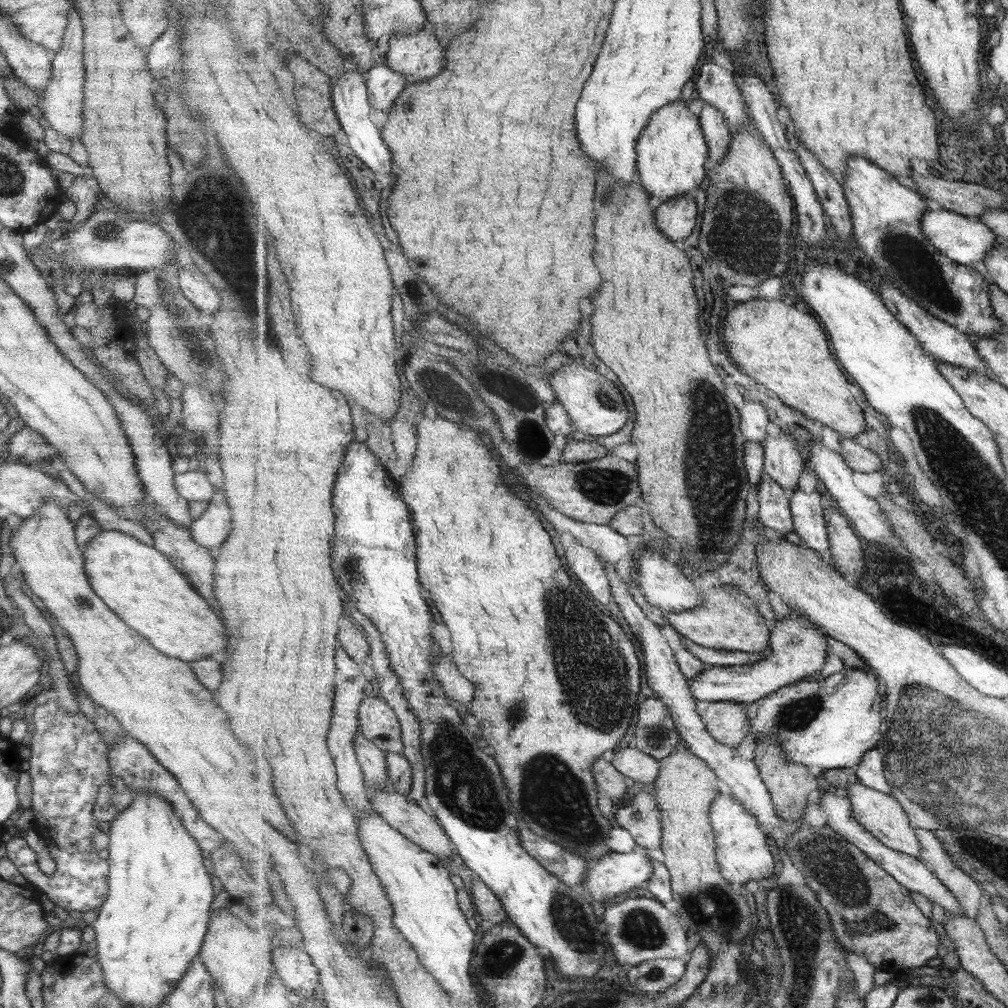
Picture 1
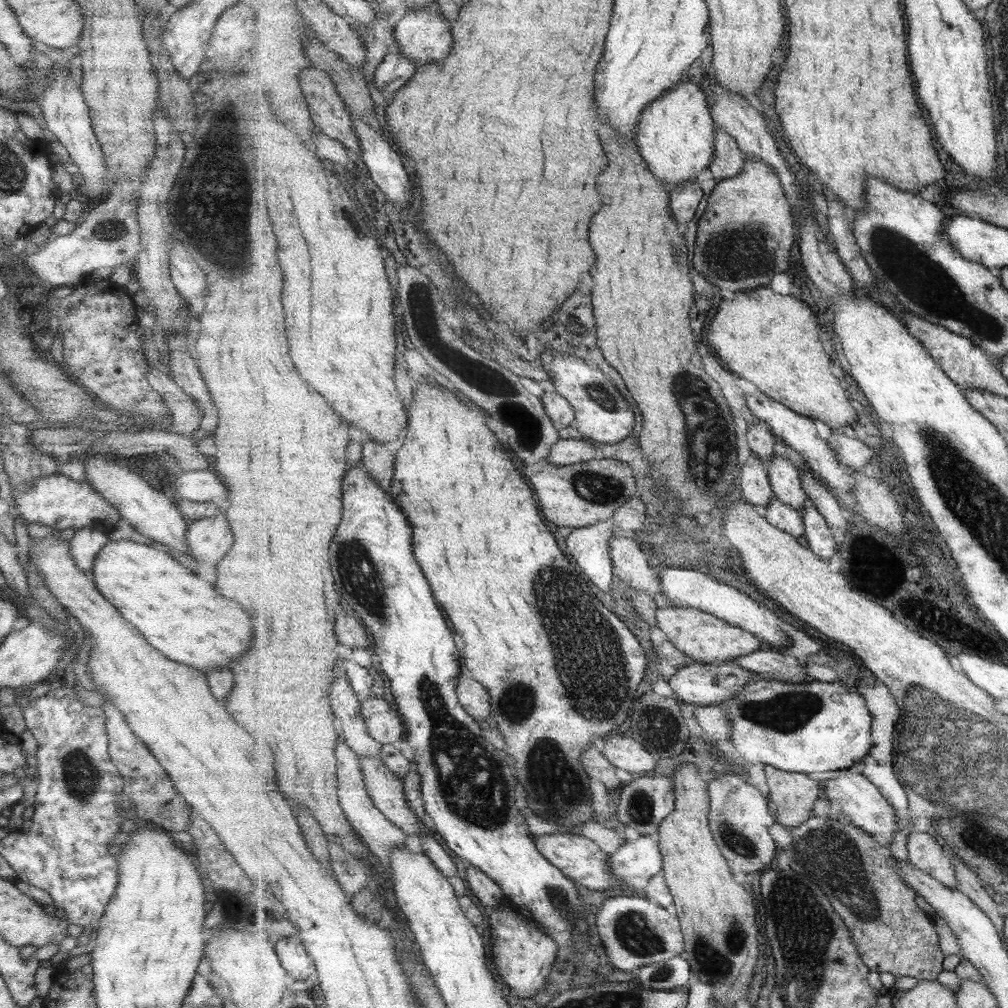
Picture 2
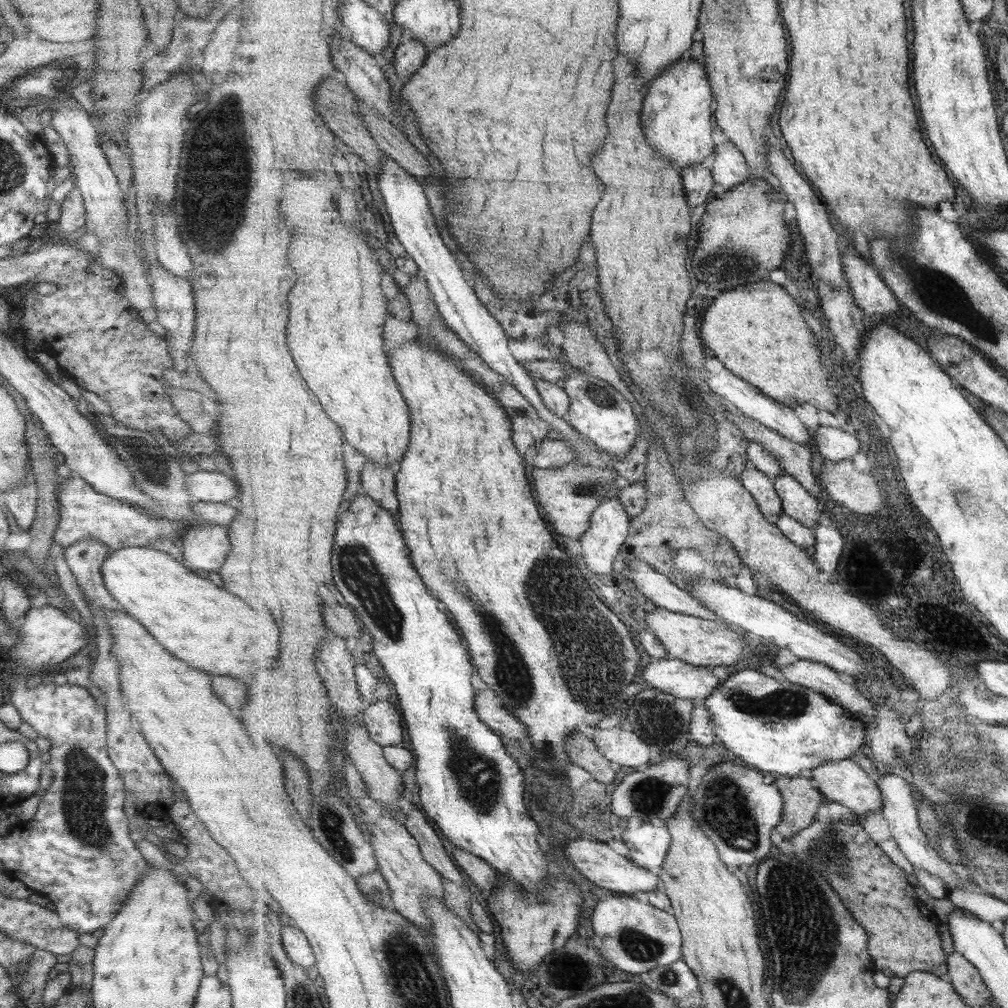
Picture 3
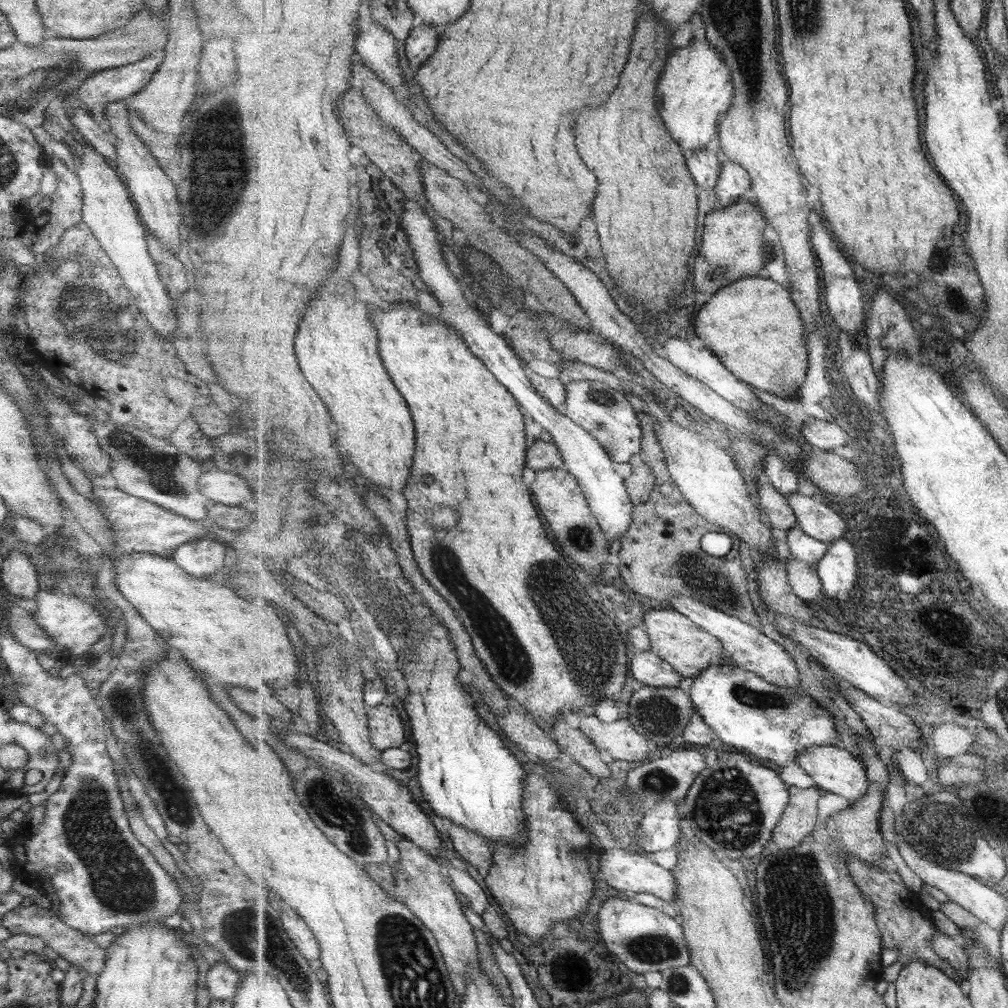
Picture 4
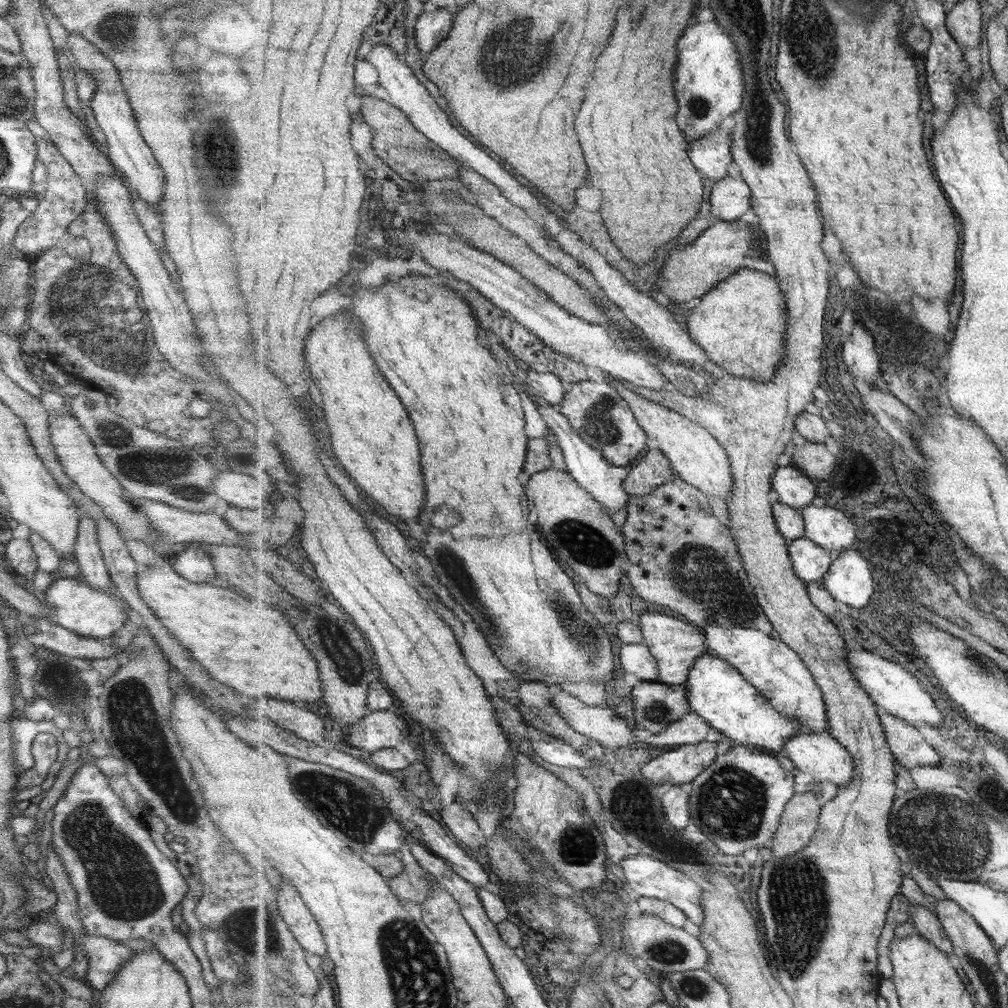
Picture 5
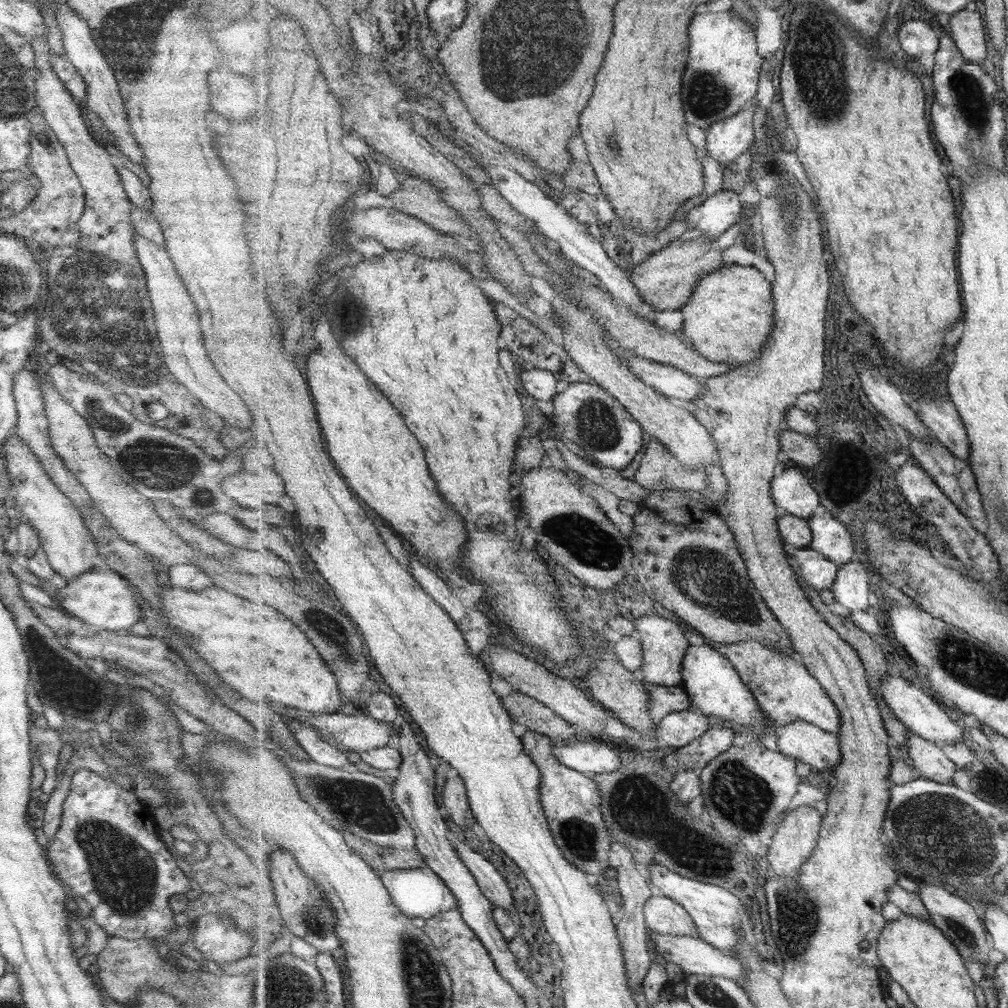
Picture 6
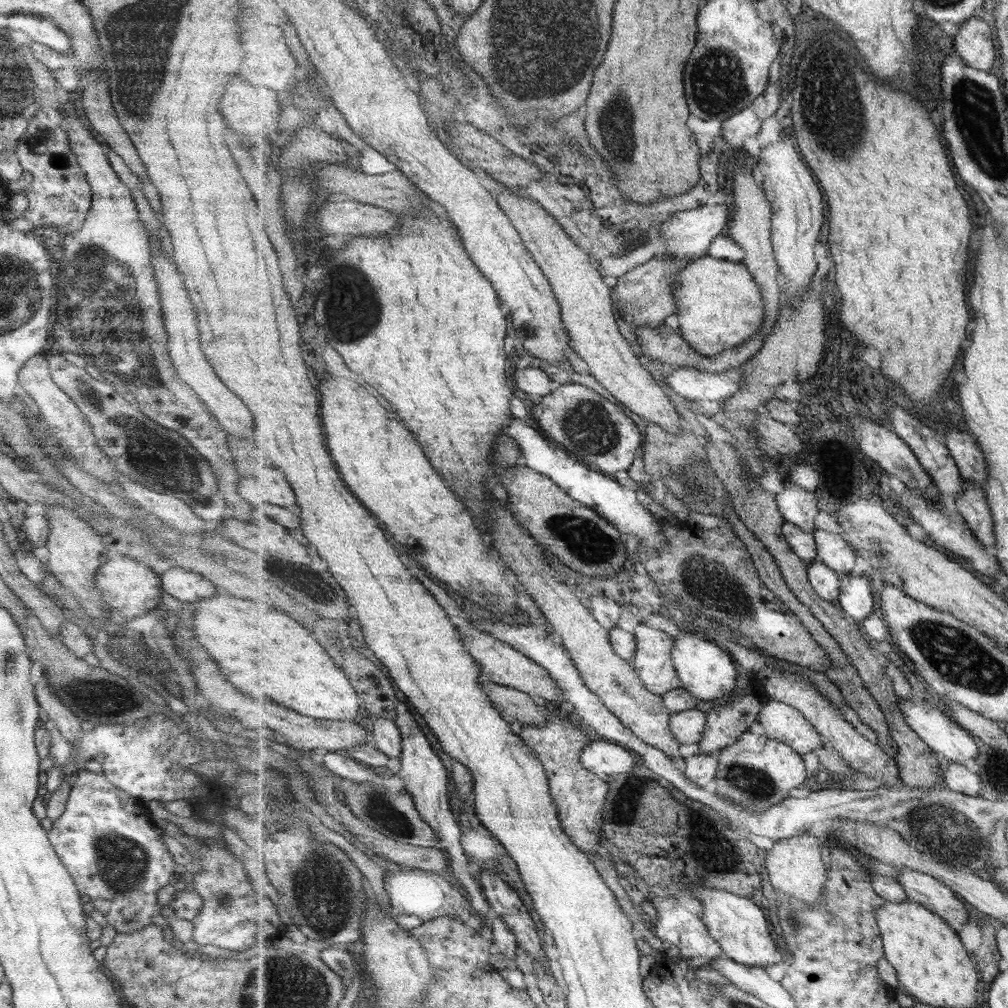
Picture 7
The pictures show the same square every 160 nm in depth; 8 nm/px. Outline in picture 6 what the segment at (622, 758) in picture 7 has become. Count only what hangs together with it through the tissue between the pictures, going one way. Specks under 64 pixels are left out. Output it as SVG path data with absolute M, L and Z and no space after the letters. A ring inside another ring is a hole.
M560 740L557 741L559 741L559 745L556 746L554 754L560 759L560 762L564 763L565 766L572 767L573 770L581 771L585 775L609 774L617 770L617 767L621 764L619 749L611 743L599 743L599 741L572 741L561 745L563 742Z

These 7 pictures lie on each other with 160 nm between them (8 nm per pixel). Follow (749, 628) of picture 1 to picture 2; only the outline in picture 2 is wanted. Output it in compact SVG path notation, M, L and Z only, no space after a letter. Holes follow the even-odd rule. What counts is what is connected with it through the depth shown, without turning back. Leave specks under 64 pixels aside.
M663 607L657 610L657 626L681 652L697 662L709 663L713 660L731 662L763 648L763 641L759 640L756 634L735 626L733 623L710 616L699 609Z

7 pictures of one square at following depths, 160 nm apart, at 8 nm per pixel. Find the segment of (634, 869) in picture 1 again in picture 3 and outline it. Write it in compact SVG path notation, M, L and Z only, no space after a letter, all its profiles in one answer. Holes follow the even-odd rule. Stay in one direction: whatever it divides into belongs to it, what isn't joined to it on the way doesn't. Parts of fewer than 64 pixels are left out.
M659 821L657 828L645 822L637 830L625 830L623 841L633 863L659 873L664 866L673 837L669 833L667 822Z

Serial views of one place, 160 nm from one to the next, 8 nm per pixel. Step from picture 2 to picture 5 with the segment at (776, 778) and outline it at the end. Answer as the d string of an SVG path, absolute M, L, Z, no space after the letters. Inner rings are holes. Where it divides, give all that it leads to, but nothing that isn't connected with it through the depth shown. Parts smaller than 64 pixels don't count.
M819 793L795 794L785 808L771 850L776 858L786 859L808 847L820 826L822 814Z

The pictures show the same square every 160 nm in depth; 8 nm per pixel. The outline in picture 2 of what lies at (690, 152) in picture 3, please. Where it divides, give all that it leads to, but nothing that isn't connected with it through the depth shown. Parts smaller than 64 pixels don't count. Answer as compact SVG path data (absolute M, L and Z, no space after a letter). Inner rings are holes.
M686 78L651 102L637 124L635 135L640 153L652 173L672 187L671 207L679 224L689 224L695 218L699 202L705 196L696 178L714 161L715 126L712 112L709 112L709 98L699 86L698 78Z

